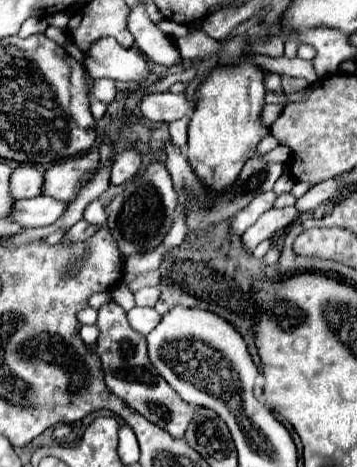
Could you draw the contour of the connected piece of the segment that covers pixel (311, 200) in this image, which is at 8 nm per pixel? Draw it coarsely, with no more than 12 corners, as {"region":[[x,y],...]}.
{"region":[[326,180],[296,200],[298,212],[314,210],[338,194],[338,180]]}

